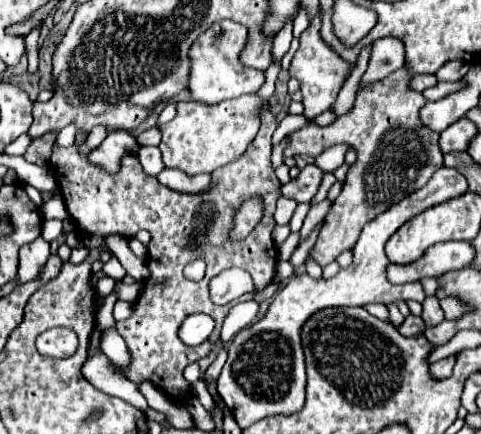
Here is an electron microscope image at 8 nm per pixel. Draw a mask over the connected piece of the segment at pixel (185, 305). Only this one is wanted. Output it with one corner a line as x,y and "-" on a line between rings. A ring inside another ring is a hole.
264,109
260,115
262,127
256,135
256,139
250,143
246,153
238,157
236,161
216,169
212,173
212,187
196,193
186,195
180,191
172,191
158,183
156,177
150,177
142,171
140,161
136,155
126,155
122,159
122,171
116,175
108,175
102,169
88,163
86,157
78,155
76,145
68,149
54,147
50,165
58,177
60,193
66,203
68,215
74,221
78,233
82,237
96,235
96,237
108,237
119,234
124,237
135,236
140,230
150,231
150,279
144,283
142,295
138,297
134,305
134,313
118,323
118,333
124,337
130,355
132,365
128,369
128,379
142,383
152,381
158,385
168,397
186,397
190,391
190,383
182,377
182,369
188,363
198,361
200,357
208,355
214,347
214,343
220,339
220,327
228,311
237,303
244,300
252,300
254,293
244,294
242,297
228,303
228,305
214,305
208,297
208,281
218,275
222,269
228,267
240,267
246,269
256,289
266,287
272,281
274,269
276,269
276,247
272,241
272,229
274,229
274,207
278,195
278,177
270,163
272,153
272,133
276,131
276,117
-
250,191
256,191
264,199
264,221
246,237
246,241
238,241
238,245
230,245
226,241
226,229
230,229
232,215
240,208
242,201
250,197
-
192,259
204,259
206,261
206,275
202,281
190,281
184,277
184,267
-
204,311
210,315
218,329
214,329
212,337
206,339
200,347
188,347
178,337
180,323
196,313

